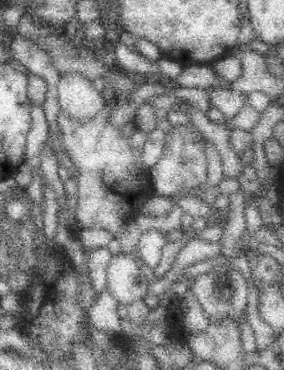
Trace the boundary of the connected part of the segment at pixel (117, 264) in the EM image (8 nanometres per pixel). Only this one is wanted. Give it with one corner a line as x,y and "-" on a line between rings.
116,255
106,268
106,291
118,306
129,307
142,300
149,280
131,256

